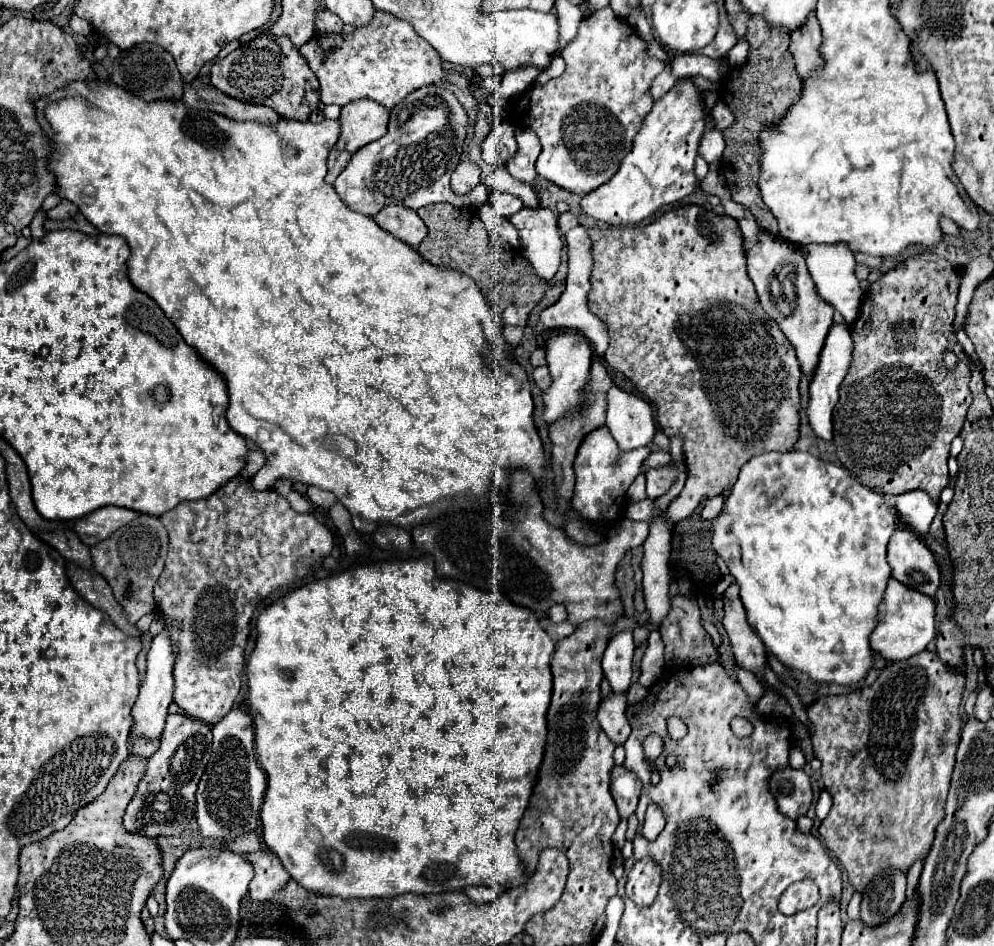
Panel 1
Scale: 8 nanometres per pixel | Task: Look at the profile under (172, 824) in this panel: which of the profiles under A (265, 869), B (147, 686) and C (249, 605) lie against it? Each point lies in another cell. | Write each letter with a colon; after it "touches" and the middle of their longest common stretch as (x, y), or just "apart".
A: apart
B: touches (164, 726)
C: touches (195, 718)

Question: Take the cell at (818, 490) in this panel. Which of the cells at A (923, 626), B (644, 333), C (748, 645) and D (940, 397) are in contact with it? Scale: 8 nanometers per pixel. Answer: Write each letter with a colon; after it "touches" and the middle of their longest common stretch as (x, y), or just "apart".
A: touches (876, 617)
B: touches (758, 454)
C: touches (746, 616)
D: touches (861, 482)

